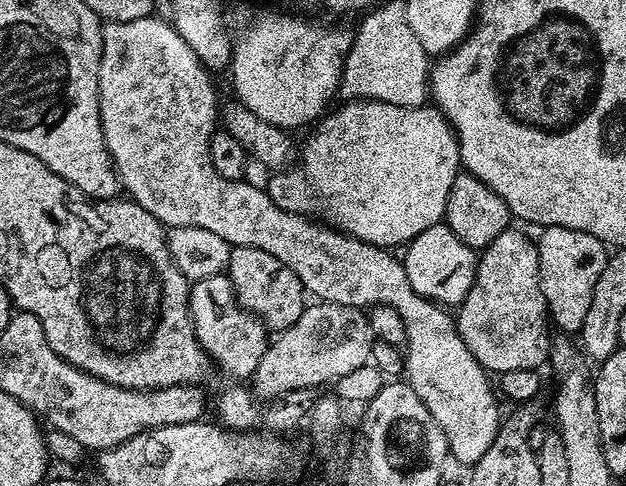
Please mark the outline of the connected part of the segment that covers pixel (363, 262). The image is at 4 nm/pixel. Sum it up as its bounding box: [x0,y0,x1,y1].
[99,16,501,468]

